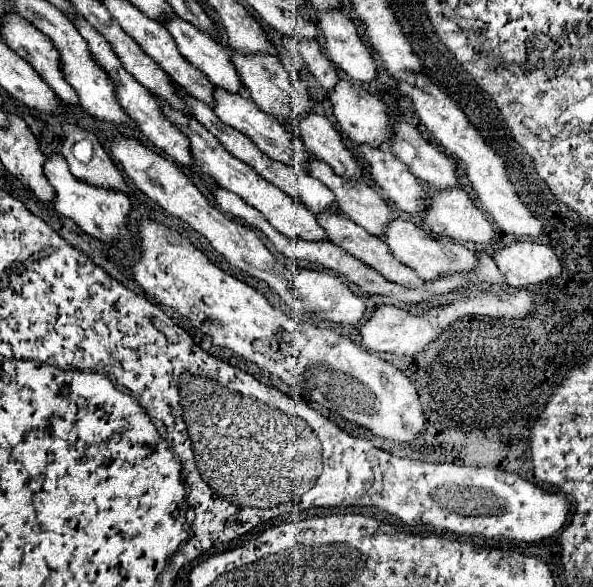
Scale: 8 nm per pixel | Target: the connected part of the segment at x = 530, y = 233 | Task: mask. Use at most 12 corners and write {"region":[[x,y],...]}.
{"region":[[397,80],[421,124],[463,164],[477,202],[507,234],[545,228],[503,158],[435,84]]}

